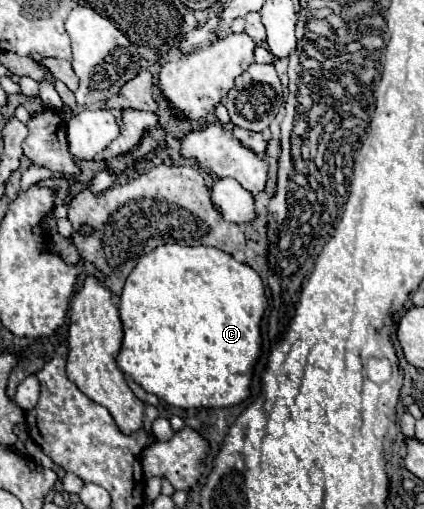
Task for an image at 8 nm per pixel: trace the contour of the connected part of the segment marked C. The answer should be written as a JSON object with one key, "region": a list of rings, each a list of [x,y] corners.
{"region":[[[160,245],[154,251],[142,255],[136,263],[136,267],[130,271],[130,275],[126,277],[122,295],[120,295],[120,319],[122,319],[122,327],[124,327],[124,341],[122,341],[122,349],[116,357],[116,365],[118,369],[134,379],[138,385],[142,385],[148,393],[154,393],[156,397],[164,399],[168,405],[180,407],[180,409],[210,409],[210,407],[230,407],[236,405],[240,401],[244,401],[250,395],[250,379],[252,379],[252,367],[260,355],[260,319],[262,313],[266,309],[266,297],[264,297],[264,285],[262,279],[258,277],[258,273],[244,265],[238,263],[236,259],[232,259],[232,255],[216,249],[216,247],[182,247],[182,245]]]}

